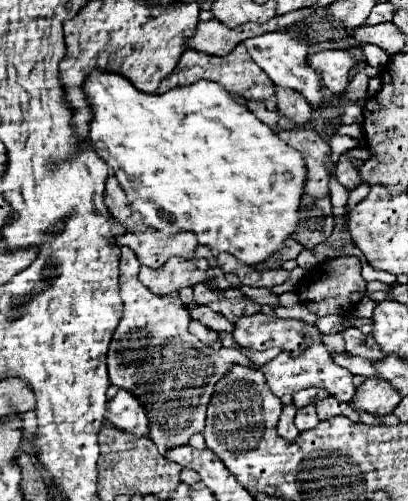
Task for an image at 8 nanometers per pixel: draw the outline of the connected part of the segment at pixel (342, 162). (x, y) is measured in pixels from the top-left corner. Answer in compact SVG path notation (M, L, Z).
M341 156L339 162L337 162L337 170L335 170L335 176L337 180L345 186L345 188L357 188L361 184L361 176L359 172L351 166L351 160L347 156Z

